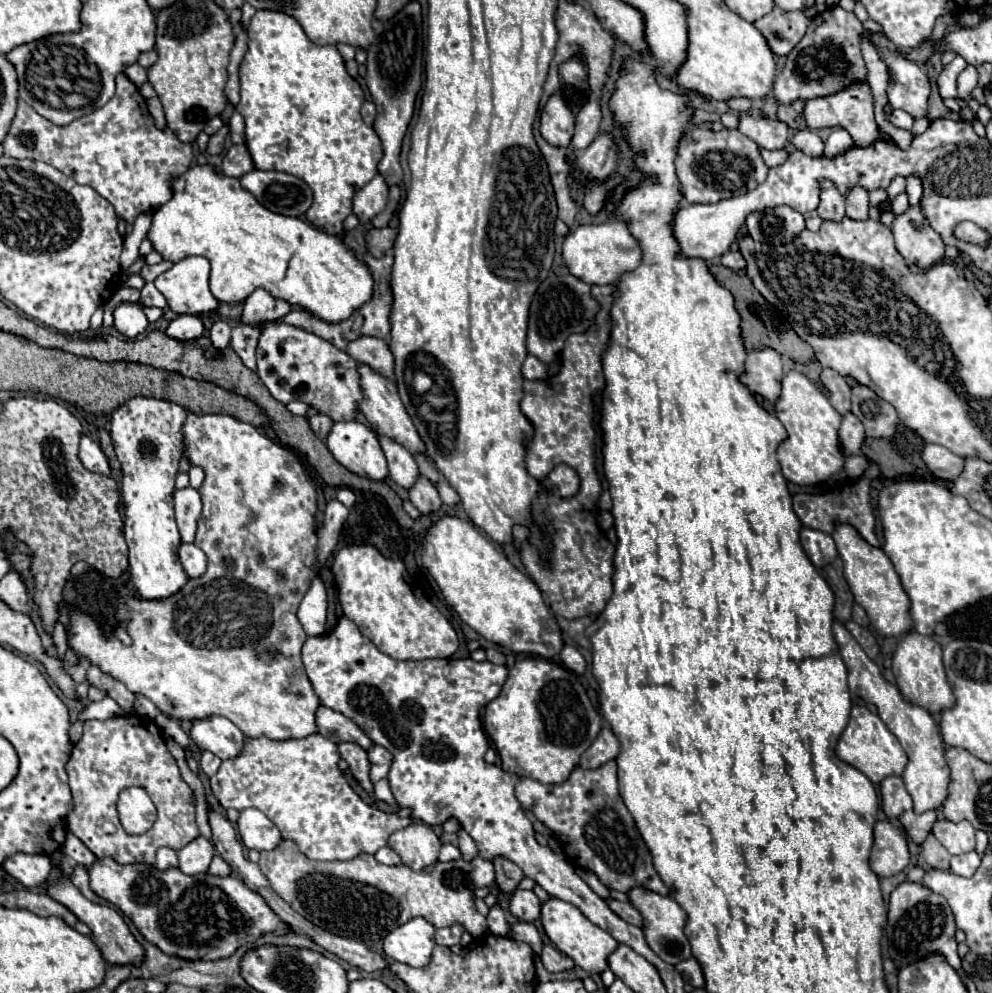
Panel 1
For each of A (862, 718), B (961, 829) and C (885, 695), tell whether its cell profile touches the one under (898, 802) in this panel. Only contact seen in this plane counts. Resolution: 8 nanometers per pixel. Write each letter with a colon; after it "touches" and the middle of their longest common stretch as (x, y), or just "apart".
A: touches (889, 775)
B: apart
C: touches (907, 792)

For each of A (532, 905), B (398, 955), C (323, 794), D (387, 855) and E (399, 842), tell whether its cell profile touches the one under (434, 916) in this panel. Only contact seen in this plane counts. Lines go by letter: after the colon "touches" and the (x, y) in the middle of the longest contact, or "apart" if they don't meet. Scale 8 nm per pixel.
A: apart
B: touches (409, 920)
C: touches (324, 860)
D: touches (386, 864)
E: touches (421, 869)

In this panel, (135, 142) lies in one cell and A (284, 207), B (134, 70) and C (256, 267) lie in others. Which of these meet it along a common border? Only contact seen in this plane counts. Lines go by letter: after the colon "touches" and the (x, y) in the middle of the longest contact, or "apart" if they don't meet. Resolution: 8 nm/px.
A: apart
B: touches (131, 80)
C: touches (170, 188)

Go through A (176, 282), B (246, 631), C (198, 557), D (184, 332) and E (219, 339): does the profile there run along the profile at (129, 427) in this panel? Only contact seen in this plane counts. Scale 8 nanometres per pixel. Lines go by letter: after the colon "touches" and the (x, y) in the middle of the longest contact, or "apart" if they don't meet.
A: apart
B: touches (159, 597)
C: touches (180, 562)
D: apart
E: apart

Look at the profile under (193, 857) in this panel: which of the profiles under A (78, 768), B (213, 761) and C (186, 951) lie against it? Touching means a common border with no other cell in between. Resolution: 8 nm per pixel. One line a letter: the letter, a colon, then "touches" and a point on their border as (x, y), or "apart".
A: touches (188, 842)
B: apart
C: touches (190, 874)

